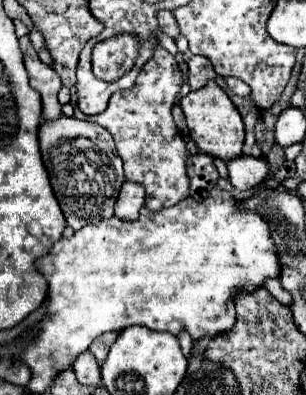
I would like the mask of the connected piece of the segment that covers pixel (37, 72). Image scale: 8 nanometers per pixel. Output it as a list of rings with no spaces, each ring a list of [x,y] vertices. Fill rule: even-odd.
[[[28,35],[20,37],[18,41],[20,41],[22,55],[24,55],[26,71],[30,75],[30,85],[42,95],[42,109],[44,109],[42,117],[44,117],[44,121],[54,121],[54,119],[62,117],[62,105],[58,103],[58,91],[62,87],[62,81],[60,81],[58,73],[50,65],[44,65],[38,59],[38,53],[32,47]]]

